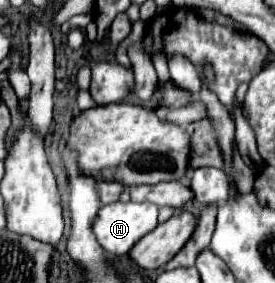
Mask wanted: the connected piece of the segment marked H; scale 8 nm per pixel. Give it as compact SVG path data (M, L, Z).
M144 201L144 203L112 203L112 205L104 205L100 209L100 217L96 217L96 239L100 241L100 245L104 247L106 253L110 255L128 255L130 249L152 229L156 229L158 225L158 205Z

